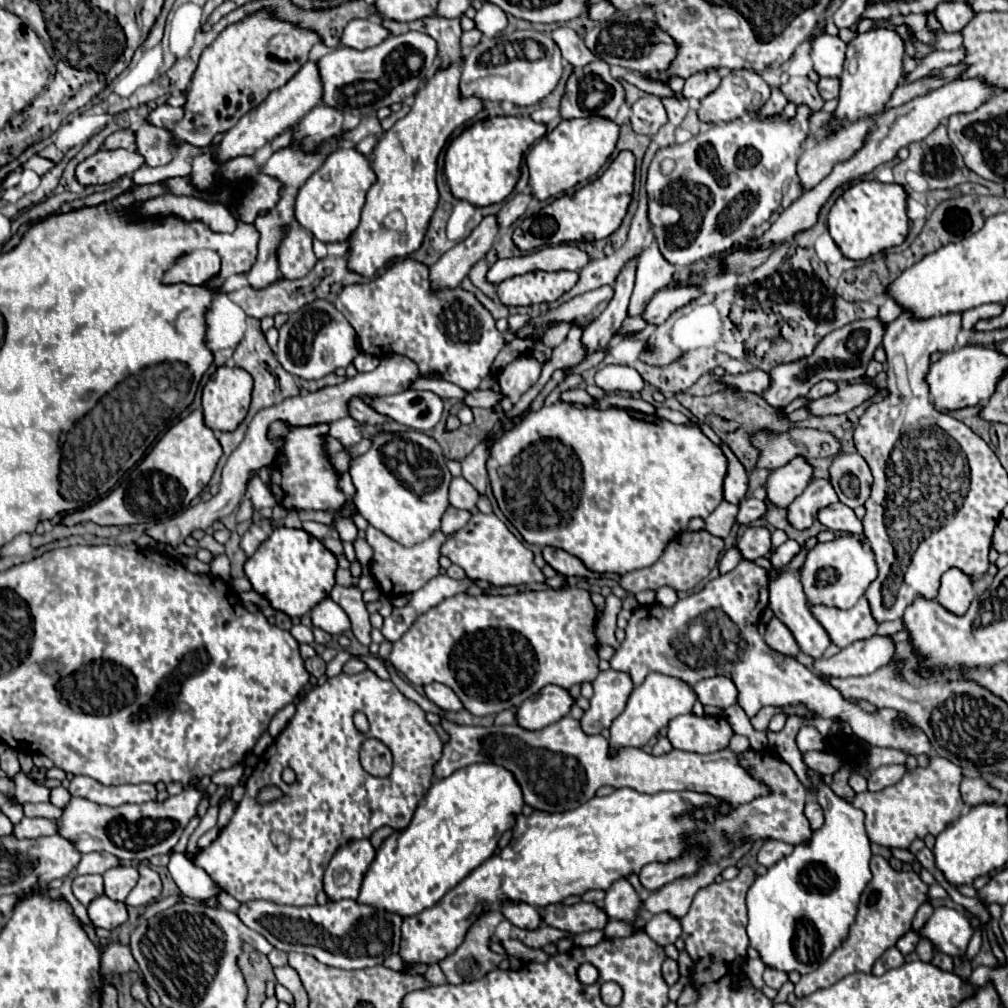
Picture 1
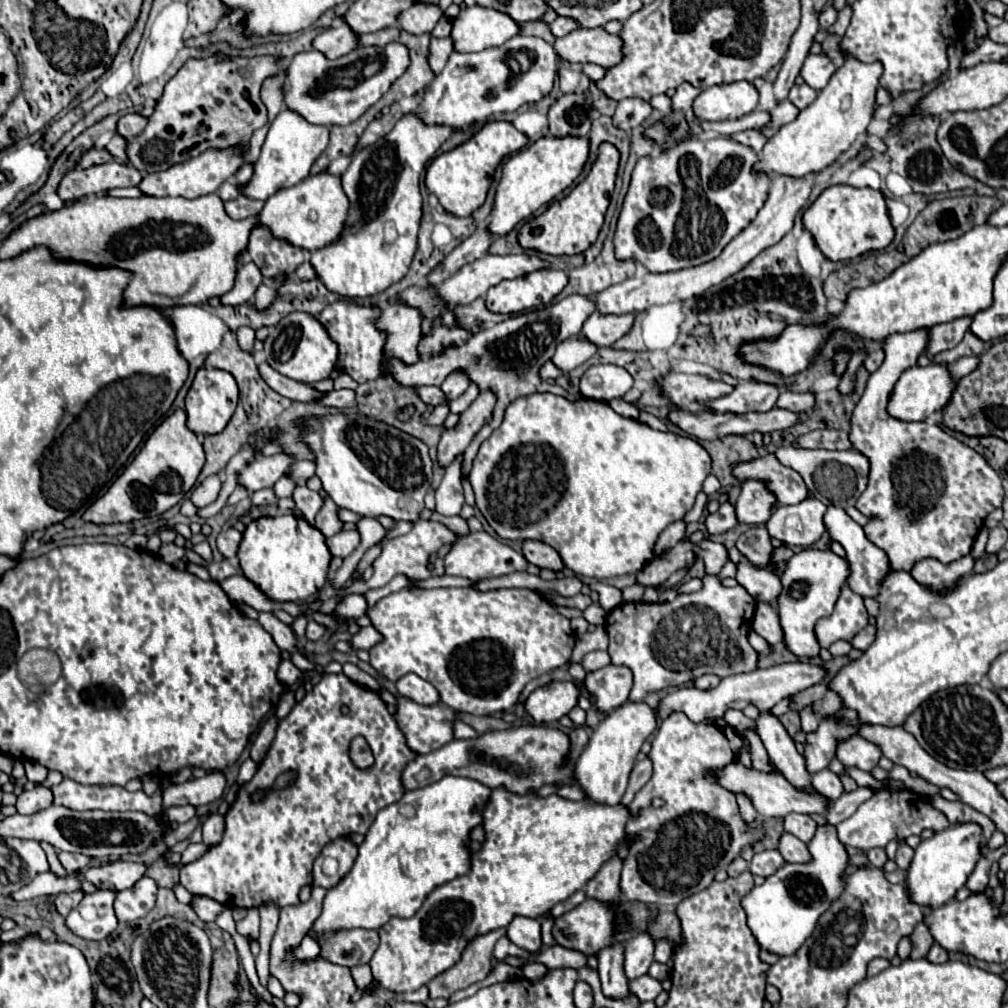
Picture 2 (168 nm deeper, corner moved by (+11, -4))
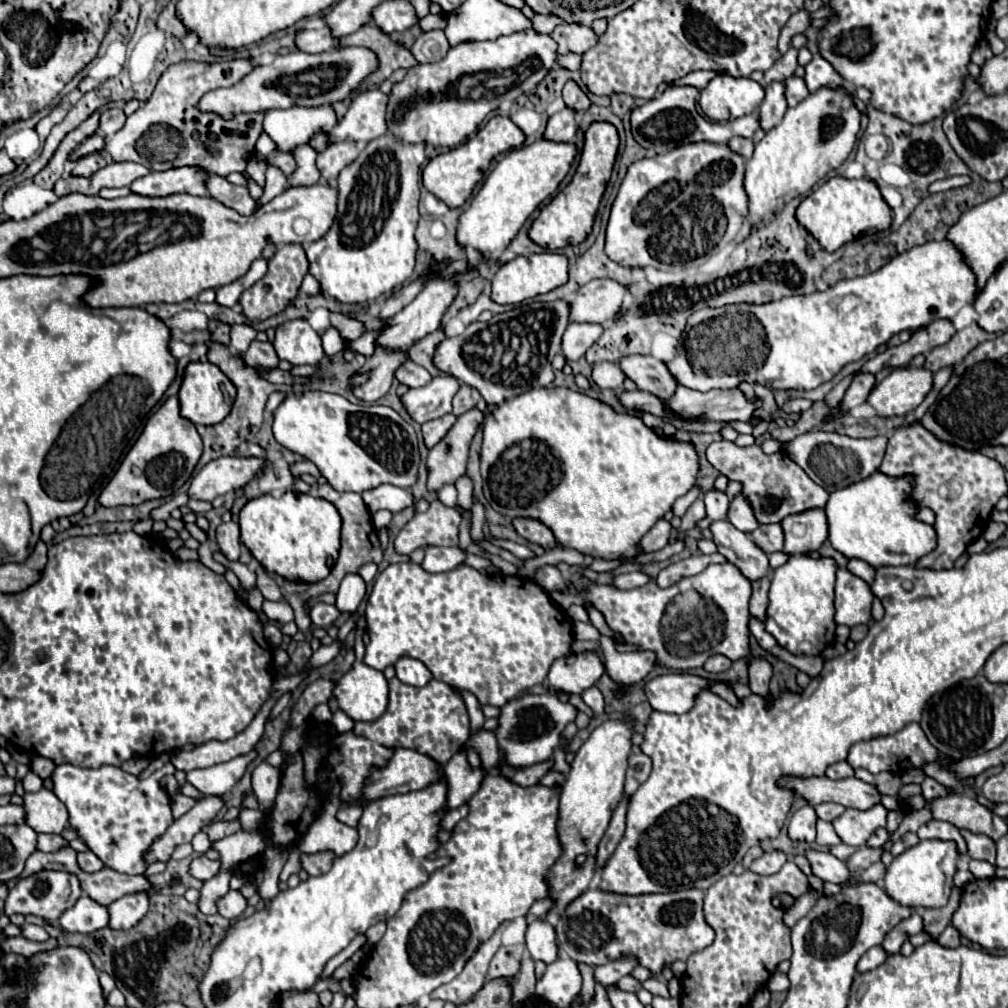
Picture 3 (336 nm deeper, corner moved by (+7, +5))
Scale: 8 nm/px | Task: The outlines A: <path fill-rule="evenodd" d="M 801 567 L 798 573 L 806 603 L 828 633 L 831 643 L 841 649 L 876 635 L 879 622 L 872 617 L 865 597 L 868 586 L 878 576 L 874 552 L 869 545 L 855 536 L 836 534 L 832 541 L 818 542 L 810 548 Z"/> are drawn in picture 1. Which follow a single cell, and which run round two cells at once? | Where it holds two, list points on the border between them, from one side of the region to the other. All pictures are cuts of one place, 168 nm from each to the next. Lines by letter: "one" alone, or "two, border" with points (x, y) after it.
A: two, border (864, 595), (847, 609), (824, 604), (809, 607)

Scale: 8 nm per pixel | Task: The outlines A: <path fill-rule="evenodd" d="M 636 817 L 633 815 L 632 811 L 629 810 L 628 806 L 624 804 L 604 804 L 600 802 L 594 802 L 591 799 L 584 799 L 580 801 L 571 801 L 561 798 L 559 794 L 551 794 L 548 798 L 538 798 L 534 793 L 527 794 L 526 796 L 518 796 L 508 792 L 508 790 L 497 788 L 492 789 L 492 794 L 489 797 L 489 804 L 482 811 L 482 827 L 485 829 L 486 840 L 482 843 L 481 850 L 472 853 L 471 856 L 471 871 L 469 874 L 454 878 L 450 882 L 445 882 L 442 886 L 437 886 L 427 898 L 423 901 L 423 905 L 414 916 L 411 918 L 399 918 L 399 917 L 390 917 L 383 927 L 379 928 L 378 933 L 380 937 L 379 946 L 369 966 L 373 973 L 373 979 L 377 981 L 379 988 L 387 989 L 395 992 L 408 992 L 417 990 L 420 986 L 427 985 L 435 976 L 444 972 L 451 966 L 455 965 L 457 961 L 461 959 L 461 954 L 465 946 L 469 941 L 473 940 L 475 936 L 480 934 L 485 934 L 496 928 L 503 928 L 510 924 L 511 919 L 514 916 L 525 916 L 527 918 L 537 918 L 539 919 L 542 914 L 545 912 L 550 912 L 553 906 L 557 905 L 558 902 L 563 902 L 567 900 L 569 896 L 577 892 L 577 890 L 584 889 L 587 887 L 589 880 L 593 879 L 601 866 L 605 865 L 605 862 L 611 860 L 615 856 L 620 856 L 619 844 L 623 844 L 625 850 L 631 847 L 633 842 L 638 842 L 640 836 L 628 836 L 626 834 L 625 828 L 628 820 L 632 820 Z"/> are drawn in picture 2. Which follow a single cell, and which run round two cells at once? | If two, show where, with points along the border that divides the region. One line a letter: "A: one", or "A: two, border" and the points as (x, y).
A: one

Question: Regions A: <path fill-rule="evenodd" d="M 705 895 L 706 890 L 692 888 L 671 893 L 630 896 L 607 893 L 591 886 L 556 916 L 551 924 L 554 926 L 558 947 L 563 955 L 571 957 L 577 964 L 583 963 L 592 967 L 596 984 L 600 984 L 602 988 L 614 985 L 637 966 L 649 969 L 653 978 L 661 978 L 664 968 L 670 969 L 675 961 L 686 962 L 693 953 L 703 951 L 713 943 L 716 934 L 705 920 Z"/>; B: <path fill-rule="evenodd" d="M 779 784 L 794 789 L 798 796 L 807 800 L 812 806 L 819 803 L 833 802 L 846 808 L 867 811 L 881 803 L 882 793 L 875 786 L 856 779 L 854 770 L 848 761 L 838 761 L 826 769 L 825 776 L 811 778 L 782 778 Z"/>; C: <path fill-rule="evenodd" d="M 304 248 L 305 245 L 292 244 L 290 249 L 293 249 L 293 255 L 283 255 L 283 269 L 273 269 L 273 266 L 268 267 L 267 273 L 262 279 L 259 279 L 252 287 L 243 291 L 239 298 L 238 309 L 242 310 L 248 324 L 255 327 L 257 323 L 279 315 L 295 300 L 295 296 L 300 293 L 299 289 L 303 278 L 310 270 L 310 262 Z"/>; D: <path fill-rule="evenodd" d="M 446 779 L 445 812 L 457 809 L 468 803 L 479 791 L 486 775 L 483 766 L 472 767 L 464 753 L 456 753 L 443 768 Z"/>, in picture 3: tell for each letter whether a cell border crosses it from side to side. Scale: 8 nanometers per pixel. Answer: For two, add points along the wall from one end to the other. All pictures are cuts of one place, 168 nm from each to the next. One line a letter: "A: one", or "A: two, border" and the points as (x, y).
A: two, border (638, 965), (630, 955), (622, 955), (618, 959), (593, 968)
B: two, border (825, 776), (833, 779), (853, 776)
C: one
D: one

